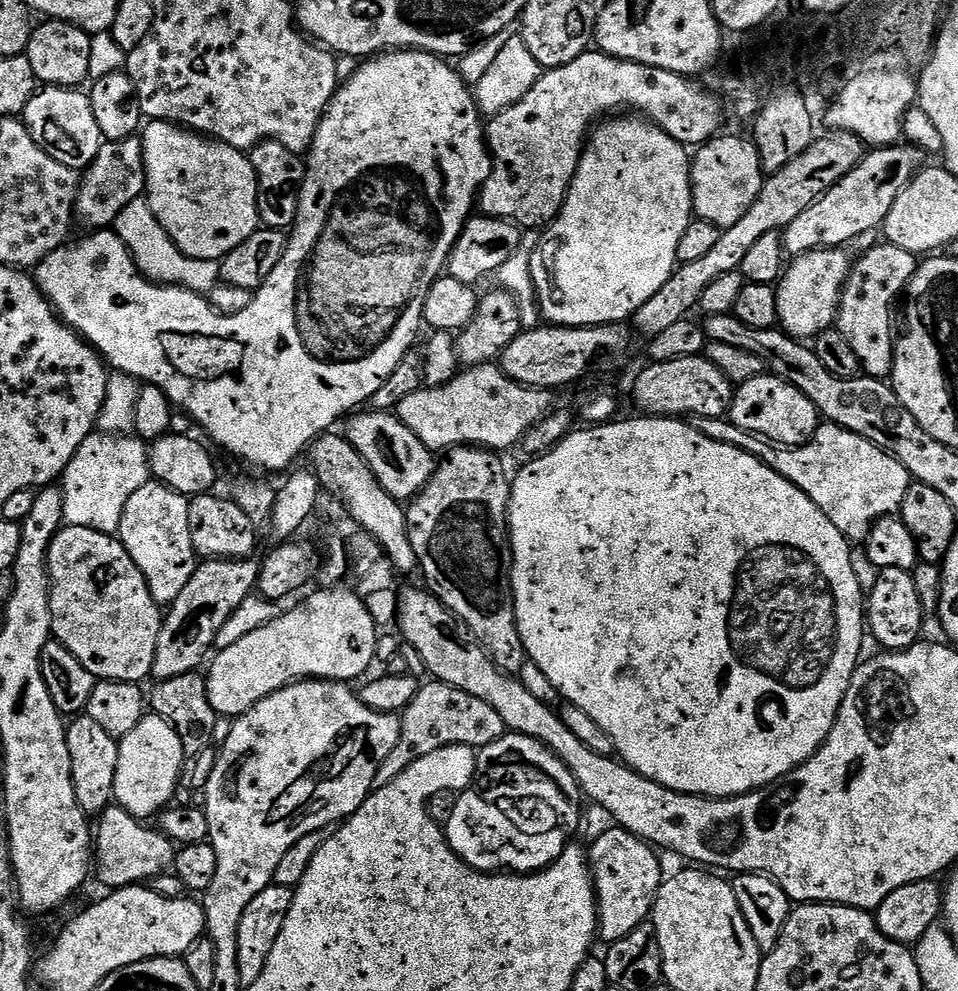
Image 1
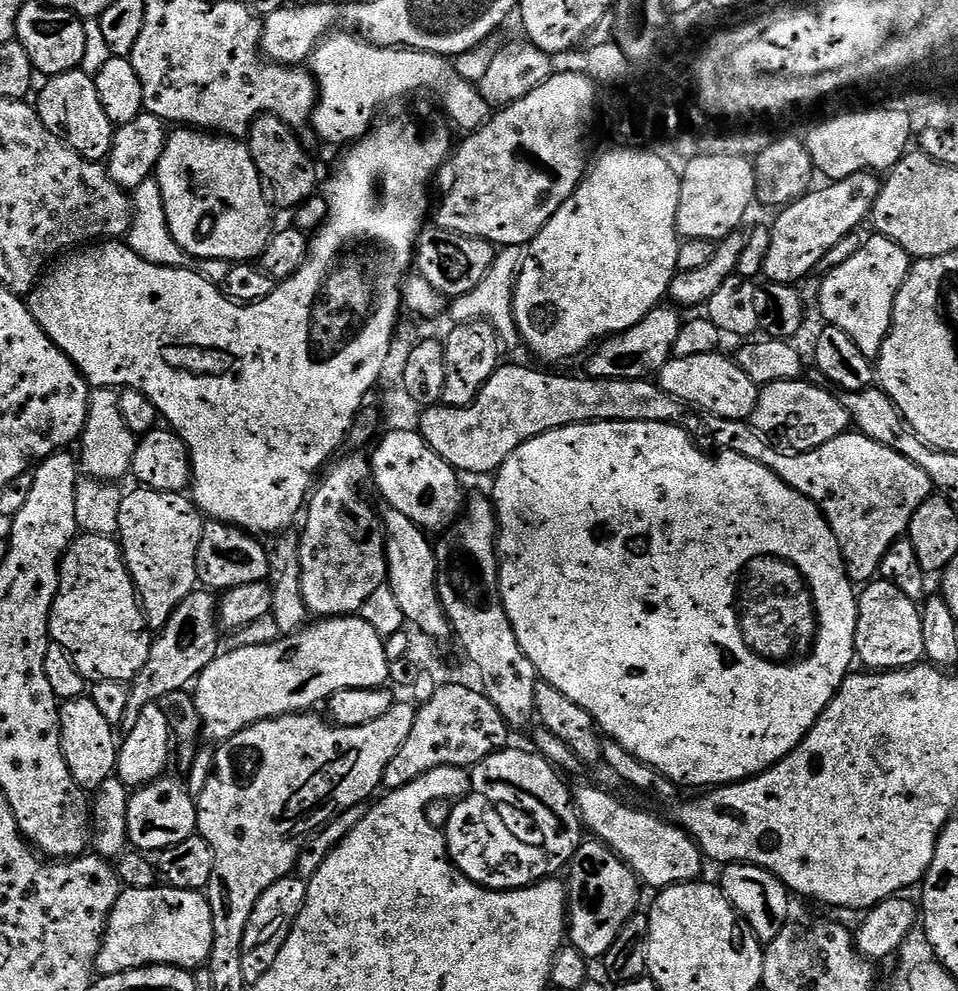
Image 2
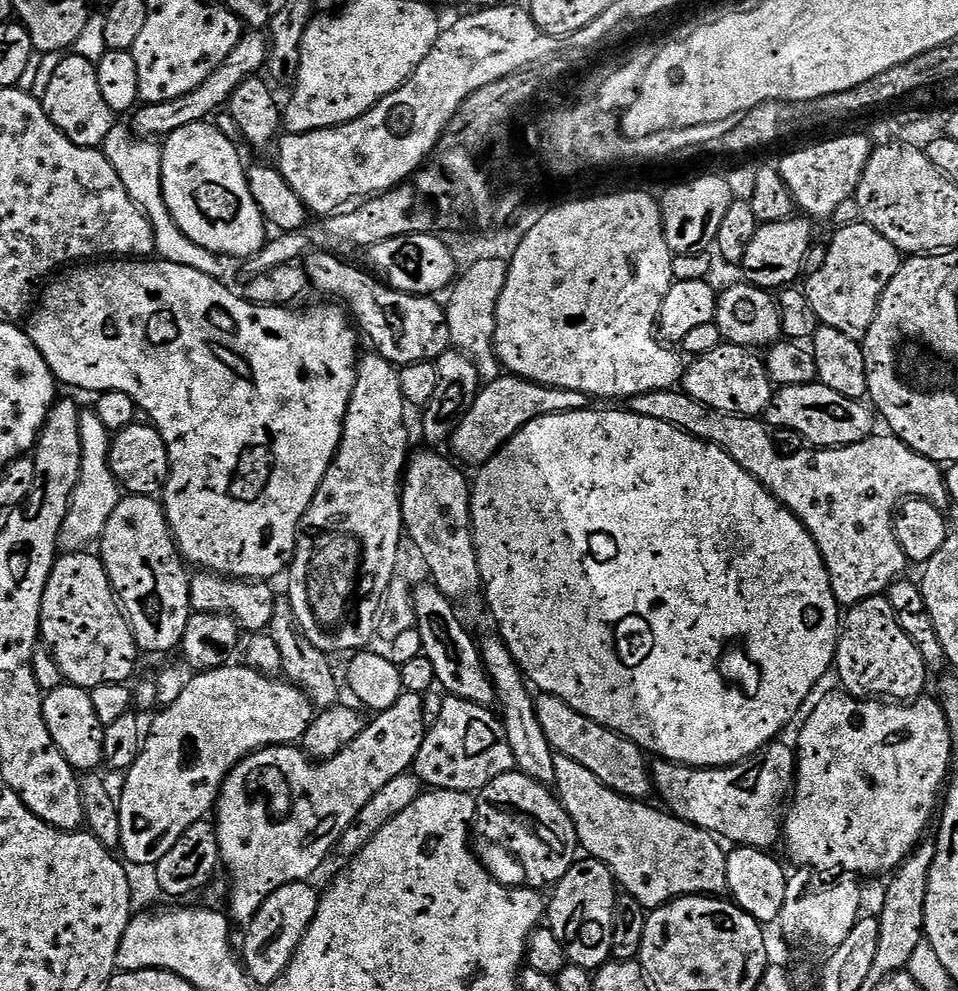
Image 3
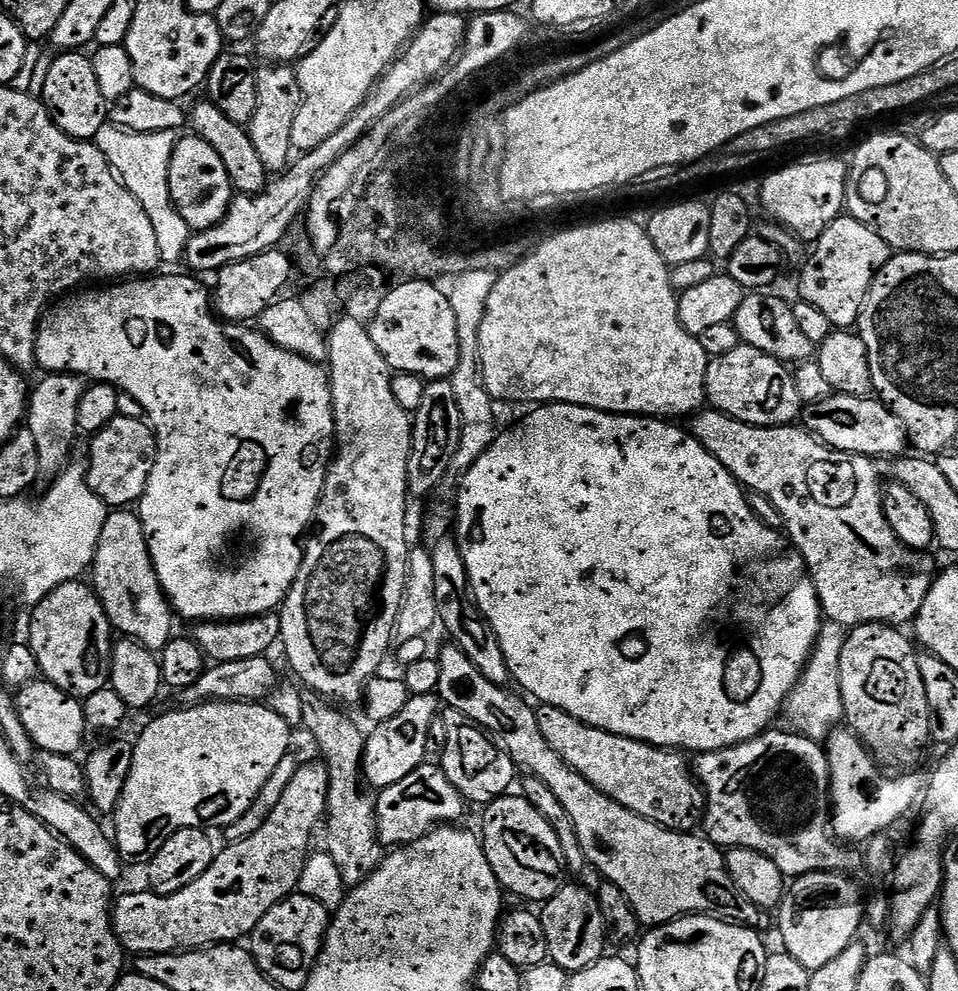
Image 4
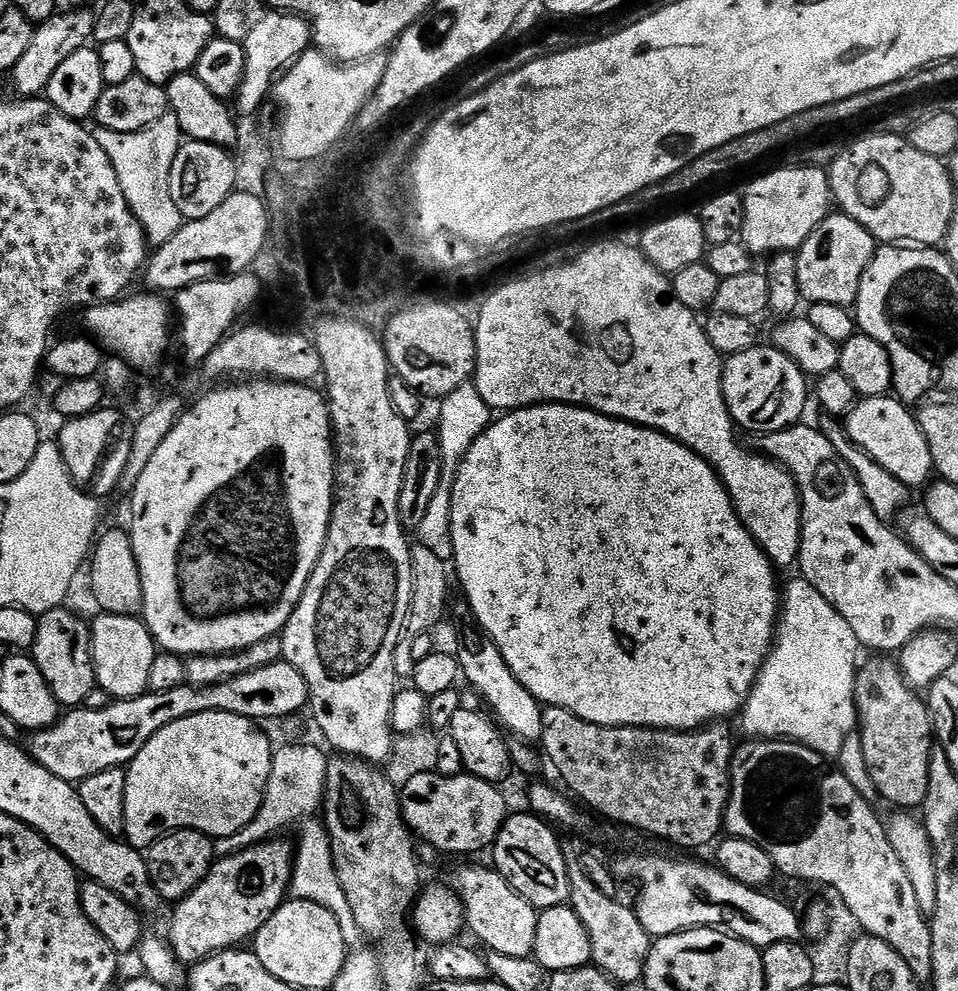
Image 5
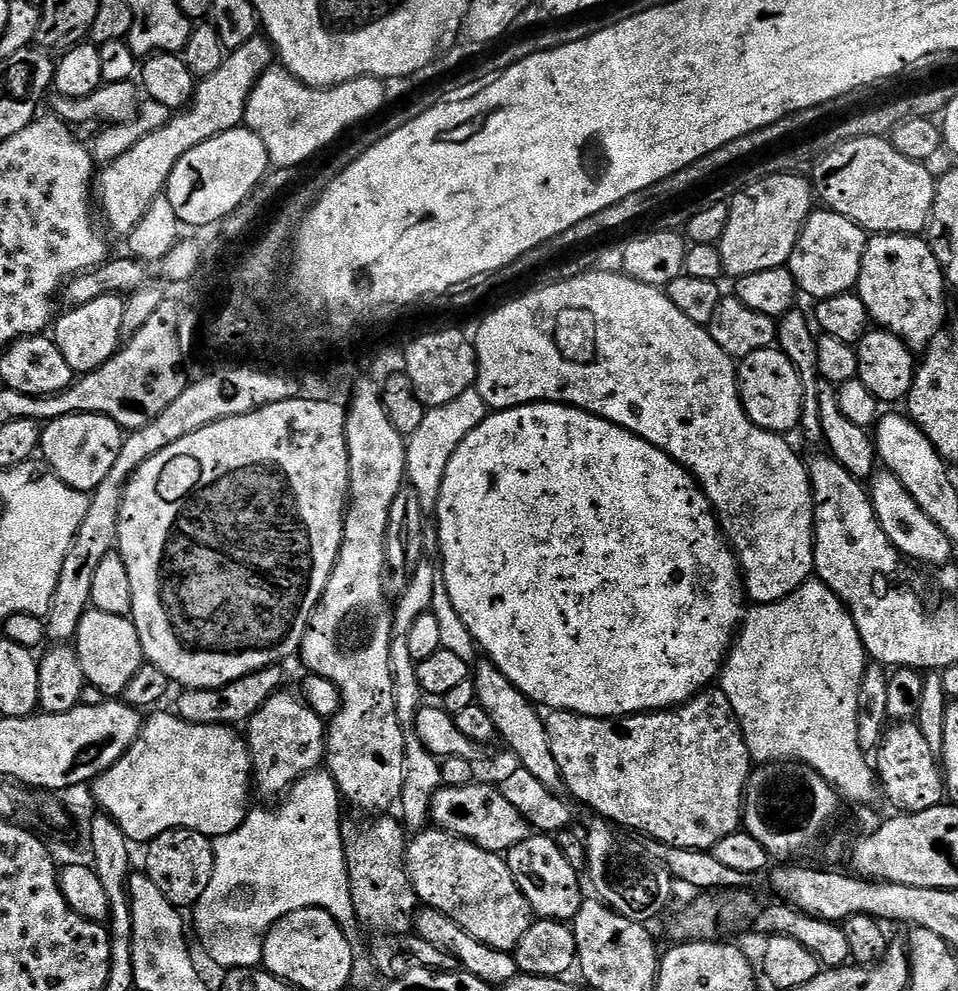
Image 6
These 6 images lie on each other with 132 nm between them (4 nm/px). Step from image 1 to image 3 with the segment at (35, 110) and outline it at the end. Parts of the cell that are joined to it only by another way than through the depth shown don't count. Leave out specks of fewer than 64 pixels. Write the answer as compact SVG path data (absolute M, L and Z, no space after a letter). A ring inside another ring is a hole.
M68 54L52 72L48 85L44 88L42 103L46 114L74 142L83 148L100 148L106 134L114 127L114 114L110 106L102 98L102 90L98 90L98 74L96 65L91 60L75 54Z

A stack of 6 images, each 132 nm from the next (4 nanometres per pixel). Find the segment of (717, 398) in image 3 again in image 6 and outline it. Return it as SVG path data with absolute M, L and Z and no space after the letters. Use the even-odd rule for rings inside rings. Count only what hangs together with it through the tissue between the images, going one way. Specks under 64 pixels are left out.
M779 347L754 350L754 354L739 361L738 383L740 401L744 404L746 414L759 428L781 434L788 434L791 428L799 429L804 387L794 362L790 362Z

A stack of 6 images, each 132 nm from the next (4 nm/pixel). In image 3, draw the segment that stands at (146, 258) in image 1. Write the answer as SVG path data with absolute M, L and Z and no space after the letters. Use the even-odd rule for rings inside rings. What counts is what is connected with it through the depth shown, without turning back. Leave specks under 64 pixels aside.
M114 126L110 130L110 134L106 134L102 151L104 157L110 162L110 166L114 166L114 170L118 170L118 178L122 178L122 186L126 186L126 194L130 194L133 202L143 208L144 215L147 216L154 234L155 255L161 260L190 266L190 270L202 270L202 274L218 281L228 278L224 276L230 275L232 268L228 265L231 263L225 257L198 246L198 242L190 242L190 238L186 238L186 234L182 234L182 230L178 230L178 222L174 222L164 201L161 145L155 139L141 138L135 135L131 127Z

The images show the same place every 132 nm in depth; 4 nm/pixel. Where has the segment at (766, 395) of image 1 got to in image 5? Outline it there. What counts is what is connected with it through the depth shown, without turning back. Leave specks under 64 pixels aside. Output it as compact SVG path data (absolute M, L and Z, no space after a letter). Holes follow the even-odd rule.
M895 395L863 397L848 411L842 427L857 446L878 462L878 466L886 466L886 470L908 489L923 489L933 479L930 442L926 442L926 434L920 429L913 409Z

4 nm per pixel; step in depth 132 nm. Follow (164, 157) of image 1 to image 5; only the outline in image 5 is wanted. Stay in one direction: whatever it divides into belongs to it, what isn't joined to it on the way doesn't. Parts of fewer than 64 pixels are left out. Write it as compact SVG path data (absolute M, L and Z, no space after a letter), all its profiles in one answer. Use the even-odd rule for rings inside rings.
M189 139L187 142L181 143L178 154L174 158L174 166L170 170L170 194L174 194L174 202L178 205L178 210L184 216L185 221L206 218L233 193L236 187L238 164L235 159L232 161L228 154L230 152L227 147L207 144L204 141Z

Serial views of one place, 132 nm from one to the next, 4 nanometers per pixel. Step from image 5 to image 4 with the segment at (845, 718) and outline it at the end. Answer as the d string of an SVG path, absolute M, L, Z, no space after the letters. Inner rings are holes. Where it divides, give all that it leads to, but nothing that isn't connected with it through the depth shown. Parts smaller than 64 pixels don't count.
M825 623L820 629L820 636L812 645L812 655L804 668L799 682L796 683L786 701L786 716L793 729L802 736L809 736L817 742L827 741L829 732L841 723L844 707L842 690L838 682L838 662L842 658L842 646L846 629L840 624Z

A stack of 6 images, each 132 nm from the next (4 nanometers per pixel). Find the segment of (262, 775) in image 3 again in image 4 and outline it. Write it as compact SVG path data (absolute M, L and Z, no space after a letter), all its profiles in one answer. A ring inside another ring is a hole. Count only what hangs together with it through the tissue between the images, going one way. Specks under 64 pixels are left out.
M433 694L409 696L406 706L394 718L375 725L376 733L369 735L364 741L364 763L362 776L365 781L373 784L373 789L379 790L386 786L394 786L394 782L402 782L410 770L425 763L429 755L427 750L427 734L430 724L437 718L442 704Z

